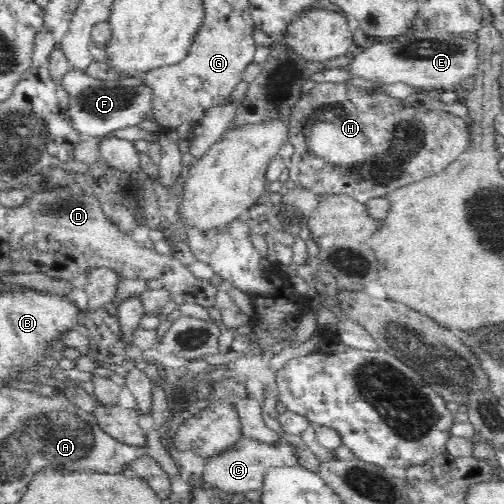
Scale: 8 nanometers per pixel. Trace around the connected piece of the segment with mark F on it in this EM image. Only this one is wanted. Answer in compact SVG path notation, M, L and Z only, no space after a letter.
M69 69L60 83L68 93L70 126L85 138L138 126L147 118L147 112L151 109L151 91L143 86L139 75L120 77L114 81L98 80L84 69Z

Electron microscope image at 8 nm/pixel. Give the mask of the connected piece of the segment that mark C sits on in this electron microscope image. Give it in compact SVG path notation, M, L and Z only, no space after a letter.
M244 436L224 452L207 458L202 472L203 484L230 495L244 494L250 490L261 490L266 469L282 465L298 465L293 448L294 445L282 440L276 442L274 446L266 446L266 444L260 444L257 440Z

